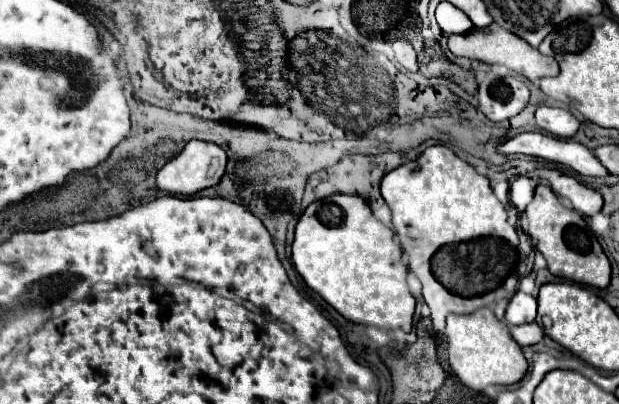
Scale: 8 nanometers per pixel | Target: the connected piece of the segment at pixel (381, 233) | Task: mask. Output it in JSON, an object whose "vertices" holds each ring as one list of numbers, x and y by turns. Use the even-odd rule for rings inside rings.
{"vertices":[[334,194,312,202,296,224,294,268,314,292,356,324,412,330,414,296,408,290,408,270,400,256,402,250,394,244,394,232,374,218,364,198,354,194]]}

